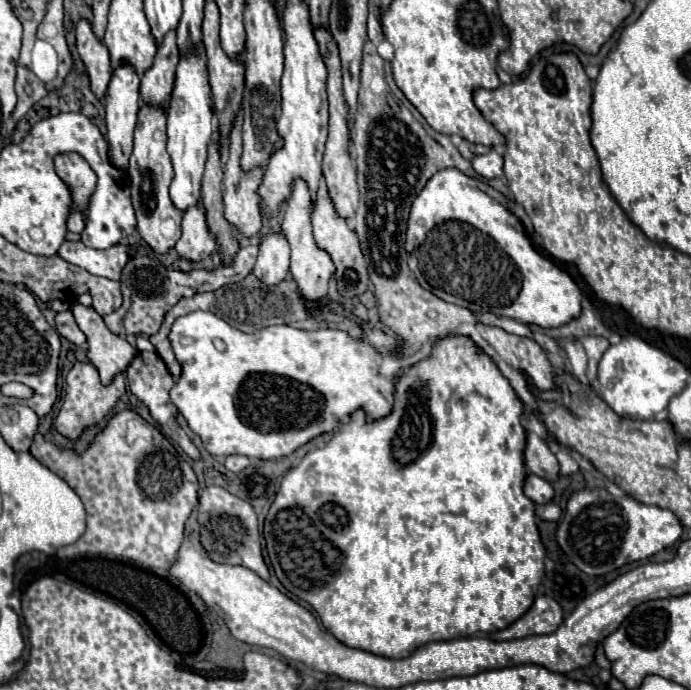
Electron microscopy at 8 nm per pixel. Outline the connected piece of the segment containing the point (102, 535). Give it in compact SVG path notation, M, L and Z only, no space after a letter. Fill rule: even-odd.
M122 410L82 454L76 454L74 450L60 450L38 434L34 436L30 452L40 464L58 474L84 502L88 528L80 538L80 554L108 554L144 564L148 568L168 568L172 564L184 538L184 524L198 502L198 480L190 464L176 452L176 448L158 428L148 424L140 414Z

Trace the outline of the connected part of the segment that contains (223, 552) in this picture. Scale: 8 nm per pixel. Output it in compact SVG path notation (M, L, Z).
M206 486L200 496L198 530L200 530L200 542L214 562L240 564L254 570L264 580L270 578L268 568L262 558L258 520L248 502L244 502L242 498L236 498L234 494L230 494L228 490L220 486Z

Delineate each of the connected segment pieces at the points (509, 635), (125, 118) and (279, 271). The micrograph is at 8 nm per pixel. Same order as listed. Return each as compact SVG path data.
M538 596L532 608L508 628L492 634L494 640L514 640L536 634L552 634L562 622L562 608L550 596Z
M122 62L118 68L114 68L106 96L104 96L104 106L106 106L106 128L108 128L108 142L110 142L110 160L114 166L126 170L128 158L132 154L132 134L136 126L136 114L138 114L138 90L140 90L140 76L136 74L134 66L130 62Z
M270 232L260 238L254 274L266 284L278 284L288 276L290 246L282 232Z

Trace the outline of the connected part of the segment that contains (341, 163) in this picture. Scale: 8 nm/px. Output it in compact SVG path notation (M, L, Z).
M324 26L316 28L316 40L320 44L320 52L326 60L328 66L328 102L330 102L330 130L328 130L328 142L326 142L326 152L324 152L324 176L330 188L330 196L336 204L336 210L340 216L350 218L356 212L358 206L358 184L356 184L356 168L352 166L352 156L350 156L350 126L348 126L348 104L344 102L344 90L342 90L342 66L340 66L340 56L338 56L338 46L336 40L332 38L330 30Z

